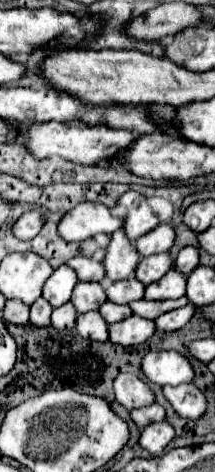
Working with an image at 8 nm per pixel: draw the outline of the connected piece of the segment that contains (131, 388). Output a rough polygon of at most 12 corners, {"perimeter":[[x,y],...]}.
{"perimeter":[[135,373],[117,375],[115,397],[127,411],[155,403]]}

